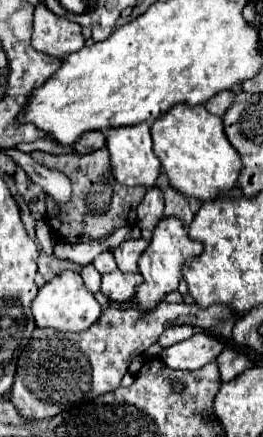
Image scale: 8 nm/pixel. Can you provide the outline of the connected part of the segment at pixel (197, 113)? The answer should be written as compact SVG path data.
M179 106L179 110L171 110L171 114L167 114L167 118L153 122L151 136L153 136L153 150L163 166L163 172L167 174L169 184L175 190L179 190L179 194L205 202L205 200L215 200L217 196L227 194L229 190L235 188L241 166L243 166L241 156L227 140L225 132L223 132L223 120L219 116L209 114L205 110L205 106Z

